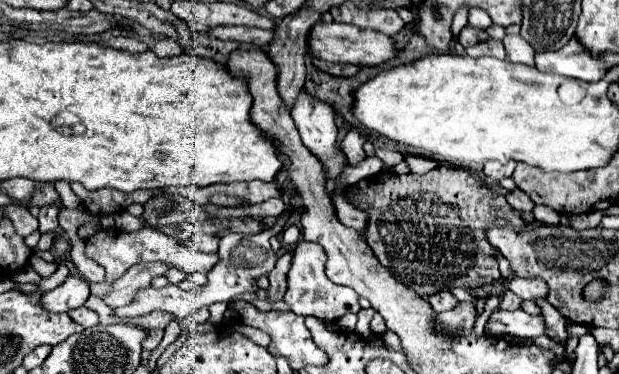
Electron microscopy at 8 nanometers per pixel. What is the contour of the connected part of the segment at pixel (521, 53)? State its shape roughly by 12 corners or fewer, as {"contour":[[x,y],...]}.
{"contour":[[505,36],[509,62],[533,66],[535,50],[521,36]]}

